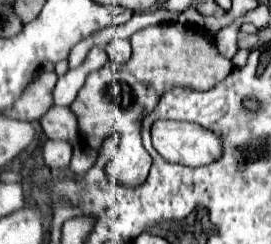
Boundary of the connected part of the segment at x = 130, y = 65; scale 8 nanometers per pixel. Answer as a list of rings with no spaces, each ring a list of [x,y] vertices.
[[[181,22],[145,26],[137,30],[131,36],[131,48],[133,54],[125,64],[109,60],[107,66],[91,72],[71,106],[71,112],[77,116],[79,132],[91,148],[99,150],[107,136],[119,132],[117,154],[105,170],[121,184],[139,184],[149,174],[149,154],[141,144],[141,120],[155,108],[159,96],[171,90],[171,86],[209,90],[221,82],[231,68],[231,60],[219,54],[203,28],[185,26]]]

